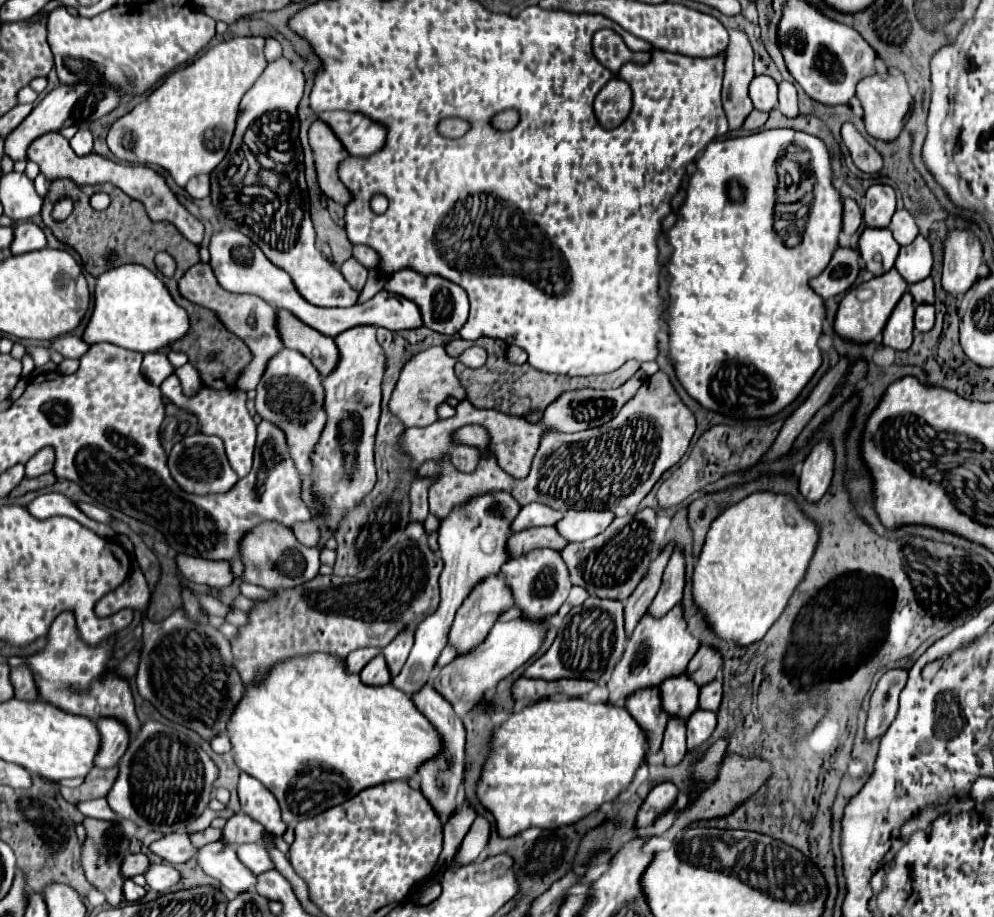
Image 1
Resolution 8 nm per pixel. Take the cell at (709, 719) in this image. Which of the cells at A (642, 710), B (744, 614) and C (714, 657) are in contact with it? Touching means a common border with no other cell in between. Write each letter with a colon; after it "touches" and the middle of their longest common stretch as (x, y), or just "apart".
A: apart
B: apart
C: apart

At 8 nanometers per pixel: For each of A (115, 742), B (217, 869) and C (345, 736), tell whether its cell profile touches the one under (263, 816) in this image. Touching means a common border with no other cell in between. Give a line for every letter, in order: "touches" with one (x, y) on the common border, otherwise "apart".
A: apart
B: apart
C: touches (271, 792)

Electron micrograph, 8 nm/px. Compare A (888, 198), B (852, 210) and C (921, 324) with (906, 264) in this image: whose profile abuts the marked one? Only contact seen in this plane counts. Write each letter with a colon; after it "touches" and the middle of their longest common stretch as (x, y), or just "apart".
A: apart
B: apart
C: apart

